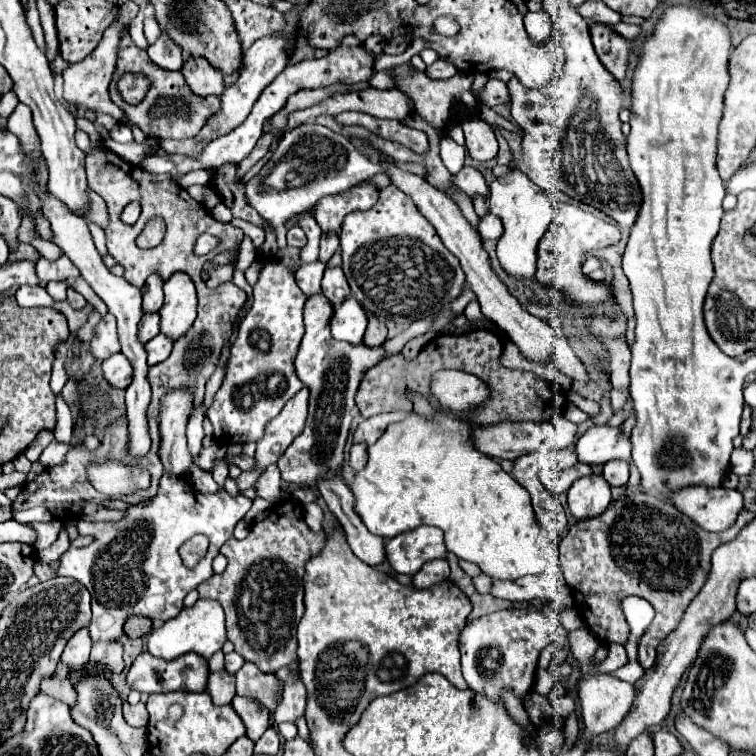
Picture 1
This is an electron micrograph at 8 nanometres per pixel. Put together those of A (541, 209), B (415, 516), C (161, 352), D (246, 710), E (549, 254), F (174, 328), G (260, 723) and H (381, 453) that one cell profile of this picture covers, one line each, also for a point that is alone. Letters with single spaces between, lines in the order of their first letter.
A
B H
C
D G
E
F

